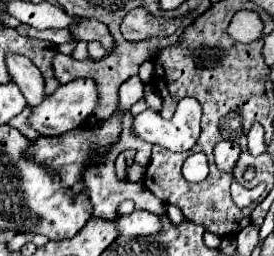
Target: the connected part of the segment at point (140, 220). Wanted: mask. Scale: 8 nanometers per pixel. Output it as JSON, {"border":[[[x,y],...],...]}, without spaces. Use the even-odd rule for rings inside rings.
{"border":[[[134,211],[130,215],[118,217],[116,227],[120,235],[128,235],[128,237],[154,235],[160,231],[160,219],[158,215],[148,213],[148,211]]]}

